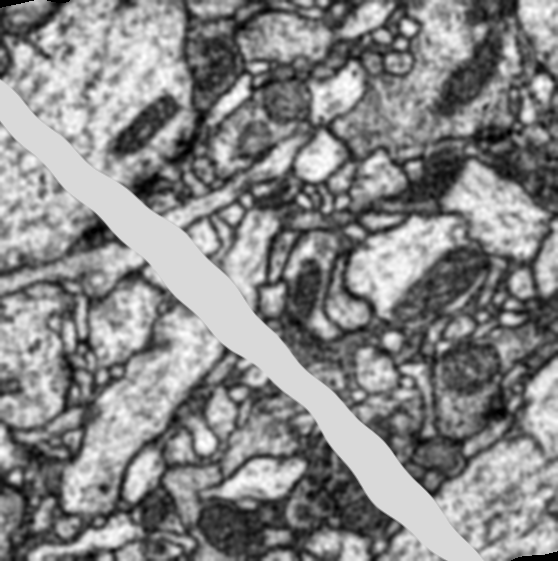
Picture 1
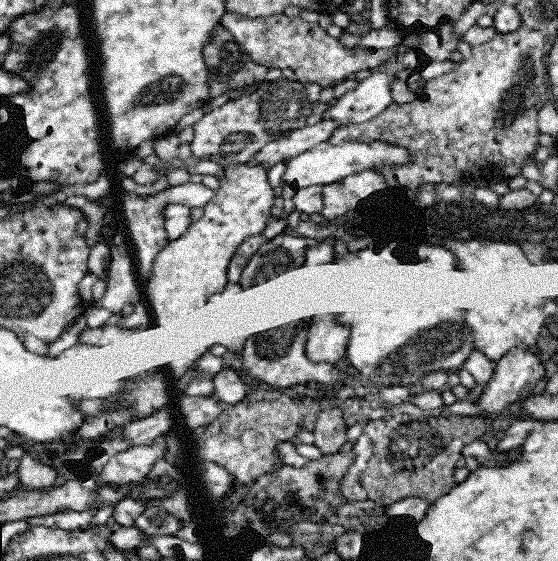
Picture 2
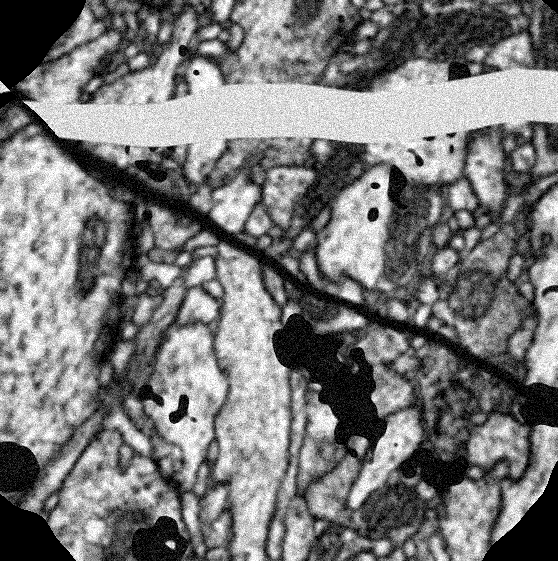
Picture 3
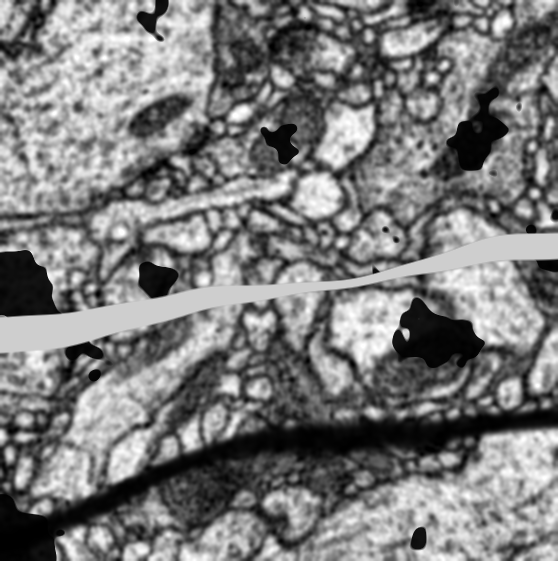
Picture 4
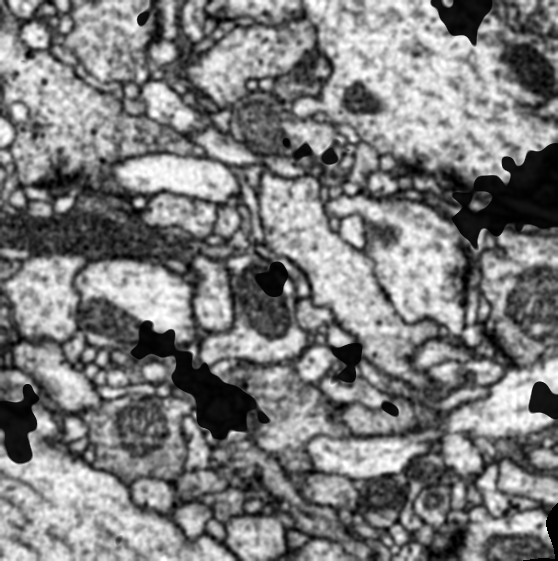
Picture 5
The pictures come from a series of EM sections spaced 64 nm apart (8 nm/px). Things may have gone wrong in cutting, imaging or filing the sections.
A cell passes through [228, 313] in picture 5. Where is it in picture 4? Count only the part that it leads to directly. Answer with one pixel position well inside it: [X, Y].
[334, 373]

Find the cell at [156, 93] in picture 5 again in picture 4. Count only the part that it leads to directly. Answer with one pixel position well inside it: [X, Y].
[346, 134]

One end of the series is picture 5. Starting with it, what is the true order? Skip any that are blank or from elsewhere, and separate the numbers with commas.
5, 2, 3, 1, 4

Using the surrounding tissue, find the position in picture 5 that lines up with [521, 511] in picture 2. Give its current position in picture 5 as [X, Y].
[35, 497]

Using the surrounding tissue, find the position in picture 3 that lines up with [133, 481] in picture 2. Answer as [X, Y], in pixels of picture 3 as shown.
[312, 555]

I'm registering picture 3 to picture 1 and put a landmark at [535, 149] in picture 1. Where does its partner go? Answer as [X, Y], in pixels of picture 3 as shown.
[397, 21]

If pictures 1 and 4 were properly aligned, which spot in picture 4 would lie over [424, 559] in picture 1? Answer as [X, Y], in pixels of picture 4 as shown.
[365, 536]

